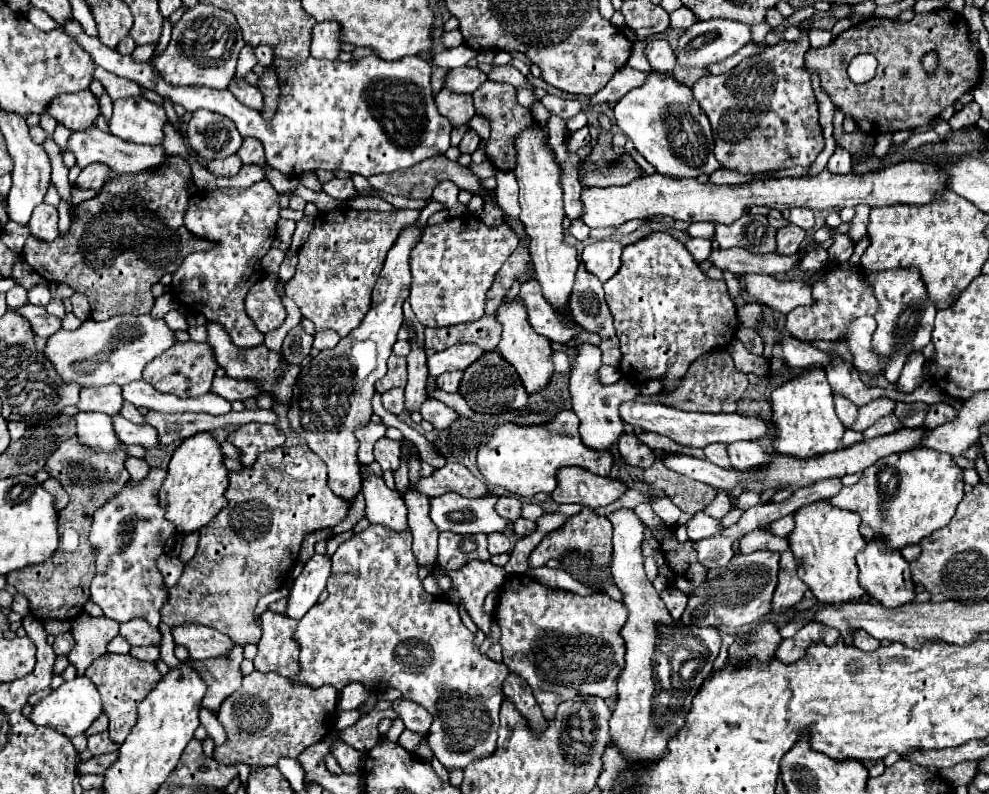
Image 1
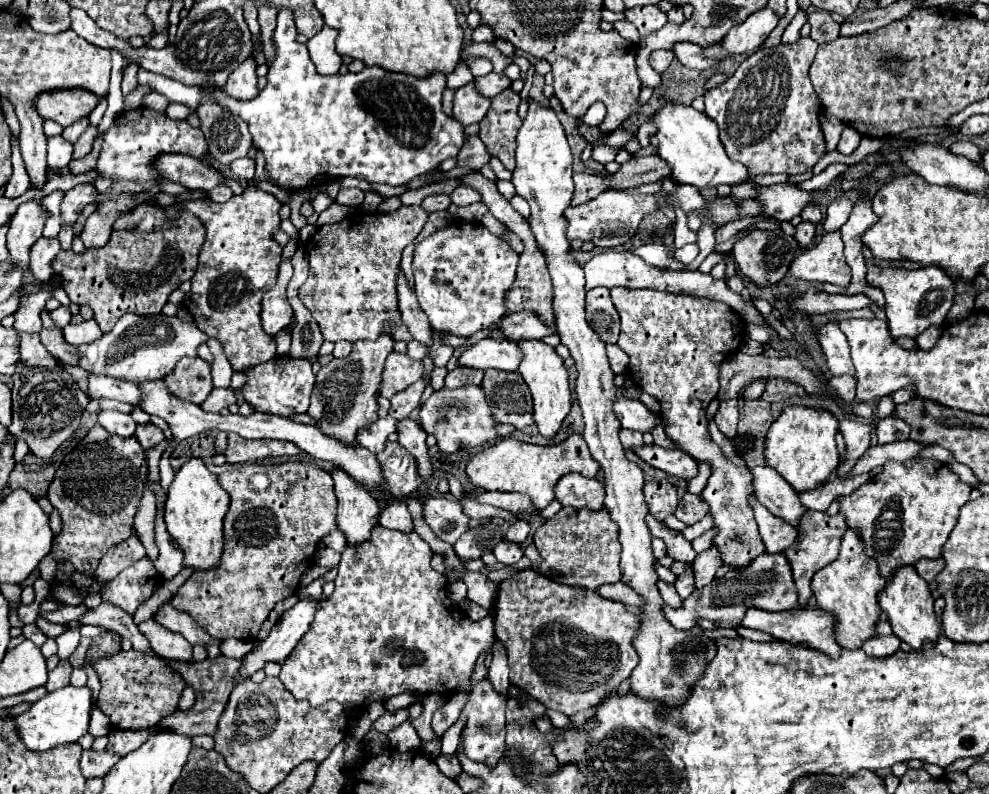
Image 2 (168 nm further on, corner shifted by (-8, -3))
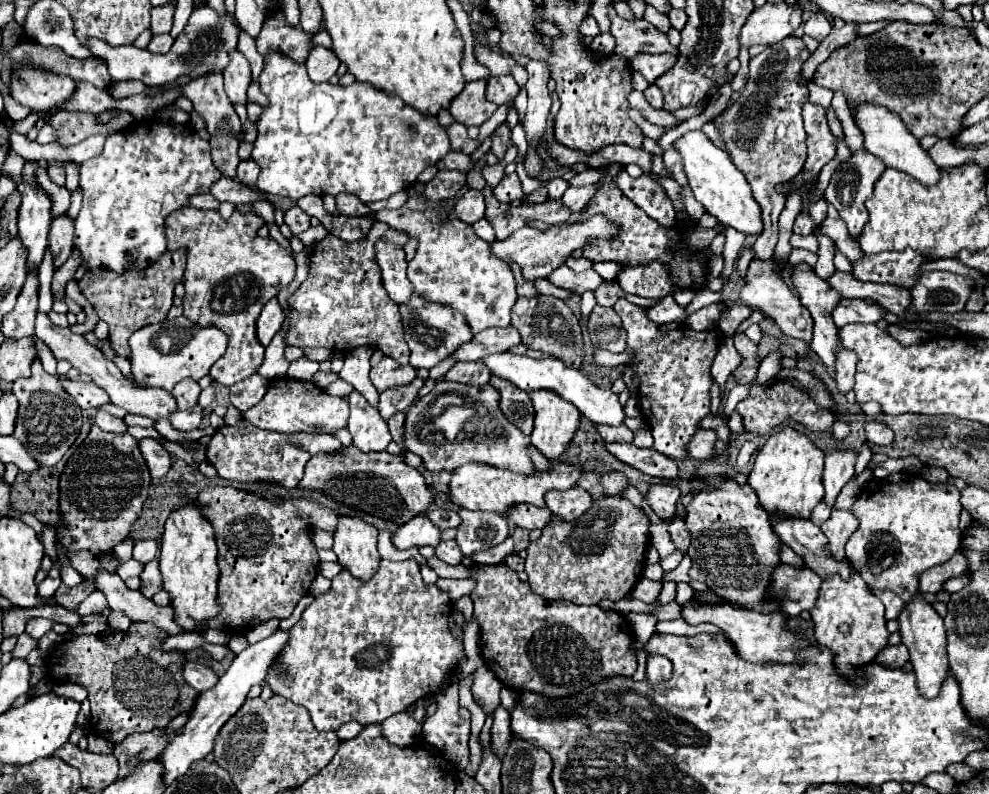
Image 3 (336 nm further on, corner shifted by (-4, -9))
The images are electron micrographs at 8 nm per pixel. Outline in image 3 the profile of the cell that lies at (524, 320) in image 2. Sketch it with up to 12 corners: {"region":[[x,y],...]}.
{"region":[[514,326],[488,328],[452,358],[474,362],[520,344]]}

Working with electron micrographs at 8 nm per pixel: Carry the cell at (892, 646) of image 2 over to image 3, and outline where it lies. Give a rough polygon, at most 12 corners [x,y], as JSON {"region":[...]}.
{"region":[[904,644],[886,646],[876,664],[902,668],[908,662]]}

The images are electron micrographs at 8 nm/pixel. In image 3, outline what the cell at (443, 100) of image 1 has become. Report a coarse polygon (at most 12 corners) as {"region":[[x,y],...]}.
{"region":[[488,80],[466,82],[450,104],[464,126],[482,126],[498,106],[486,100]]}

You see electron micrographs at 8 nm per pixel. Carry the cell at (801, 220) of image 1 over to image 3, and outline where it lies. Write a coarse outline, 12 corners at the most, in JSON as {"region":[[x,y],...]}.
{"region":[[824,198],[810,206],[808,214],[816,224],[826,218],[828,202]]}

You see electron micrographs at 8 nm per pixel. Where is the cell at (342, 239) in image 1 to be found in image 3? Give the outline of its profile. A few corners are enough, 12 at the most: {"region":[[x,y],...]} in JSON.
{"region":[[374,222],[362,242],[332,234],[288,298],[286,346],[410,350],[382,286]]}

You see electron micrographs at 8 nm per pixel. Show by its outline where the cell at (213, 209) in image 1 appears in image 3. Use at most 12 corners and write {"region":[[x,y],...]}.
{"region":[[176,210],[184,316],[228,334],[212,380],[258,372],[256,320],[296,276],[264,220]]}

